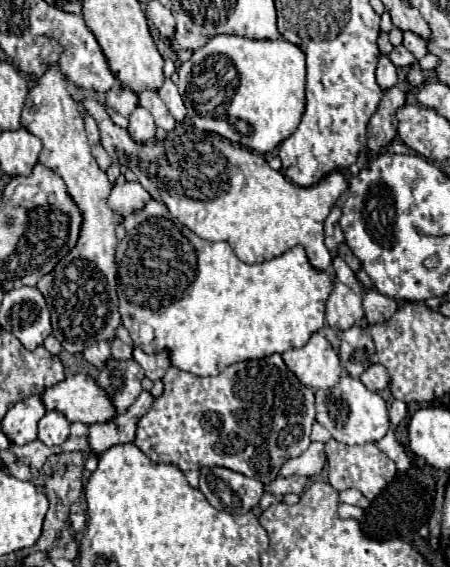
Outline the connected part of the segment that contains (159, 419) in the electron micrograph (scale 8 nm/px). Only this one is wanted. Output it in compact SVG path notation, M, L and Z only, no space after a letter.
M281 354L237 362L217 376L207 378L171 366L161 380L165 390L153 400L149 412L139 420L133 442L157 464L175 464L183 472L199 470L201 466L223 466L265 484L279 476L285 460L303 454L311 444L309 434L315 422L315 396L311 388L303 386L297 376L289 372Z

